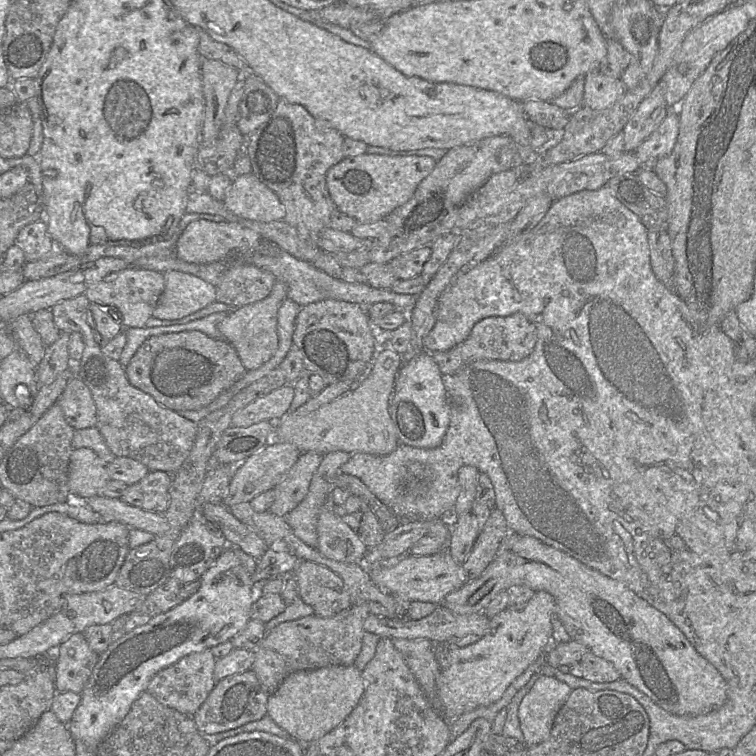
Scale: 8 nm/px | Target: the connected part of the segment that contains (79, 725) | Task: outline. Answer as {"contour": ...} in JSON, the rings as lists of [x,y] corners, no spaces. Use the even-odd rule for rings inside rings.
{"contour":[[[230,546],[221,553],[199,581],[200,587],[195,594],[171,610],[154,616],[147,624],[123,635],[100,655],[81,693],[81,701],[67,724],[73,739],[81,740],[96,749],[126,717],[133,703],[146,692],[149,682],[159,671],[175,664],[185,656],[230,641],[245,627],[250,620],[250,609],[257,590],[254,589],[251,577]]]}

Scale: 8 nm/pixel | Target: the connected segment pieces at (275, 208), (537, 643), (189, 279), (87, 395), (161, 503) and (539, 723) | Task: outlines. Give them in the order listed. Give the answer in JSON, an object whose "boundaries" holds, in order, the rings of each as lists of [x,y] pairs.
{"boundaries":[[[[252,173],[233,178],[223,203],[234,214],[249,220],[268,223],[285,217],[279,197]]],[[[536,591],[522,608],[508,607],[490,618],[487,632],[477,642],[462,648],[448,644],[449,665],[438,679],[441,714],[447,721],[498,701],[512,682],[548,650],[555,609],[556,601],[550,593]]],[[[181,271],[164,272],[165,289],[153,311],[157,319],[175,320],[216,301],[216,287]]],[[[78,376],[70,377],[57,403],[74,430],[96,427],[95,403],[89,388]]],[[[150,471],[137,483],[126,488],[121,499],[129,505],[163,513],[169,505],[172,475],[165,471]]],[[[547,675],[538,678],[531,687],[518,708],[524,743],[528,748],[549,737],[555,717],[571,691],[565,682]]]]}

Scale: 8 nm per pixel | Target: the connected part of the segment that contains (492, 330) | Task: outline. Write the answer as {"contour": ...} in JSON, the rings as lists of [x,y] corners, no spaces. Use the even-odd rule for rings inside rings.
{"contour":[[[521,313],[491,316],[477,322],[466,340],[450,350],[432,352],[443,376],[453,376],[466,365],[478,360],[521,361],[528,357],[536,344],[536,329]]]}

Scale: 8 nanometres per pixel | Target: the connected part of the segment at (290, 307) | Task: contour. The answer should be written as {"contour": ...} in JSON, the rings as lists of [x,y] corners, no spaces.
{"contour":[[[287,297],[281,303],[277,313],[278,348],[267,362],[257,369],[247,370],[241,379],[201,409],[175,412],[194,423],[198,423],[208,414],[225,406],[240,390],[276,369],[293,347],[295,322],[302,307]]]}

